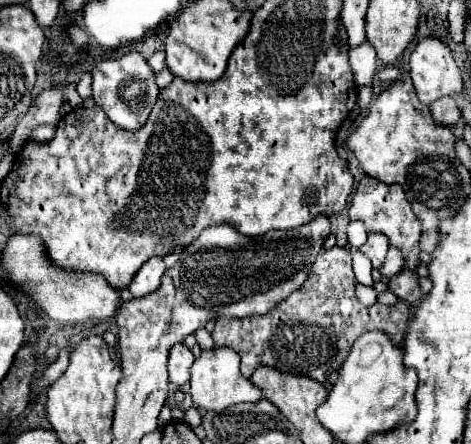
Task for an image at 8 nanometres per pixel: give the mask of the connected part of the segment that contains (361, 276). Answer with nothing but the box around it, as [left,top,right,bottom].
[352,251,374,287]

